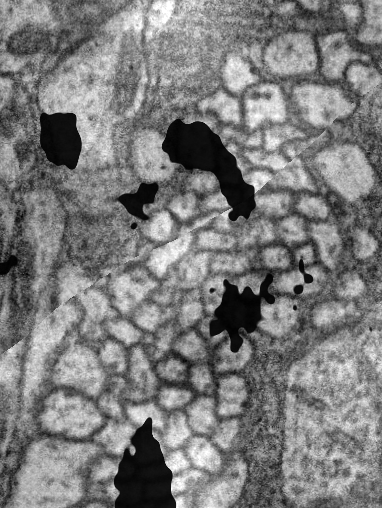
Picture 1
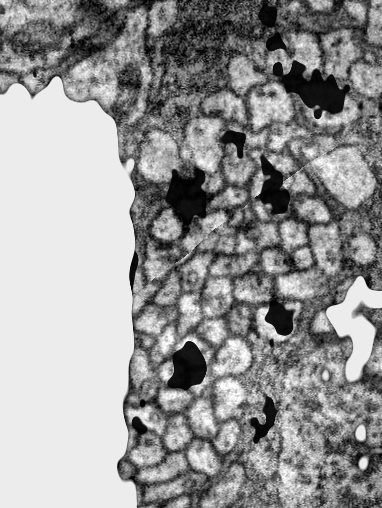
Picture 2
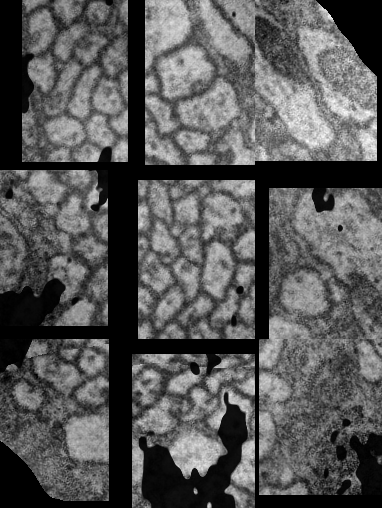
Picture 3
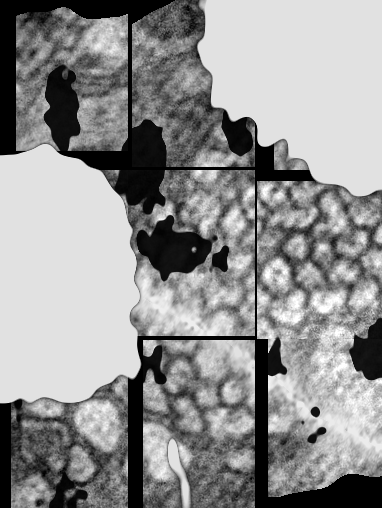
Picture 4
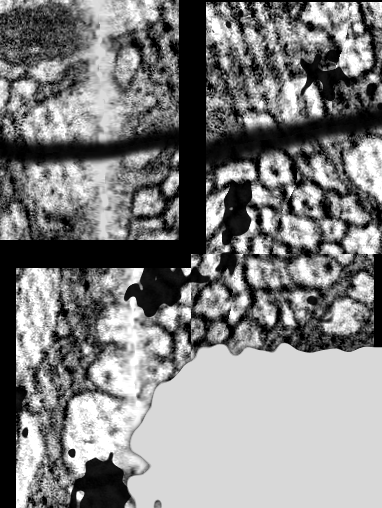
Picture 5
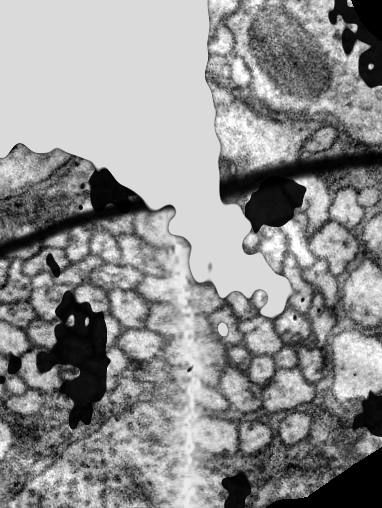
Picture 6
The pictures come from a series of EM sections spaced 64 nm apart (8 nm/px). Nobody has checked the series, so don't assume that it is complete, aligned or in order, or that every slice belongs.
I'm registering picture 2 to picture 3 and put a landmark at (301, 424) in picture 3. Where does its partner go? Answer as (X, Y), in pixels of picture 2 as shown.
(251, 30)

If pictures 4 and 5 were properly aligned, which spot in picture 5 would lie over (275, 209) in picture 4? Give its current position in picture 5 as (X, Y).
(168, 338)

